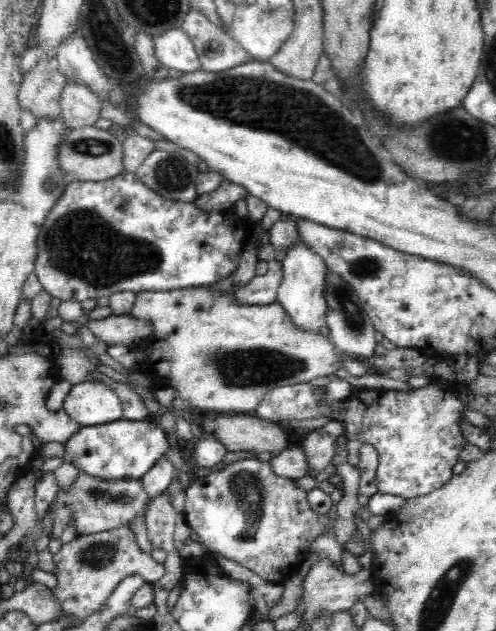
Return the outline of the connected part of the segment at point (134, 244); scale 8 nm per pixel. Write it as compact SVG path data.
M122 171L120 175L103 181L73 180L64 188L63 195L60 196L58 202L48 214L47 219L44 220L43 227L40 229L39 238L36 240L38 256L36 256L34 273L37 275L42 289L50 293L51 297L60 298L62 301L76 300L82 302L83 300L88 300L88 298L95 298L97 300L98 298L102 298L102 296L110 296L115 292L124 291L135 293L146 291L173 291L178 290L178 288L209 286L236 272L238 262L240 262L240 252L242 252L242 248L244 248L244 242L250 238L250 230L252 230L252 226L250 226L248 218L246 218L246 222L244 222L242 218L238 218L238 215L234 216L234 214L230 214L230 210L224 212L224 218L222 218L222 214L220 214L219 210L208 212L200 208L199 205L193 201L166 200L163 196L160 196L159 193L148 188L143 181L138 180L135 173Z

